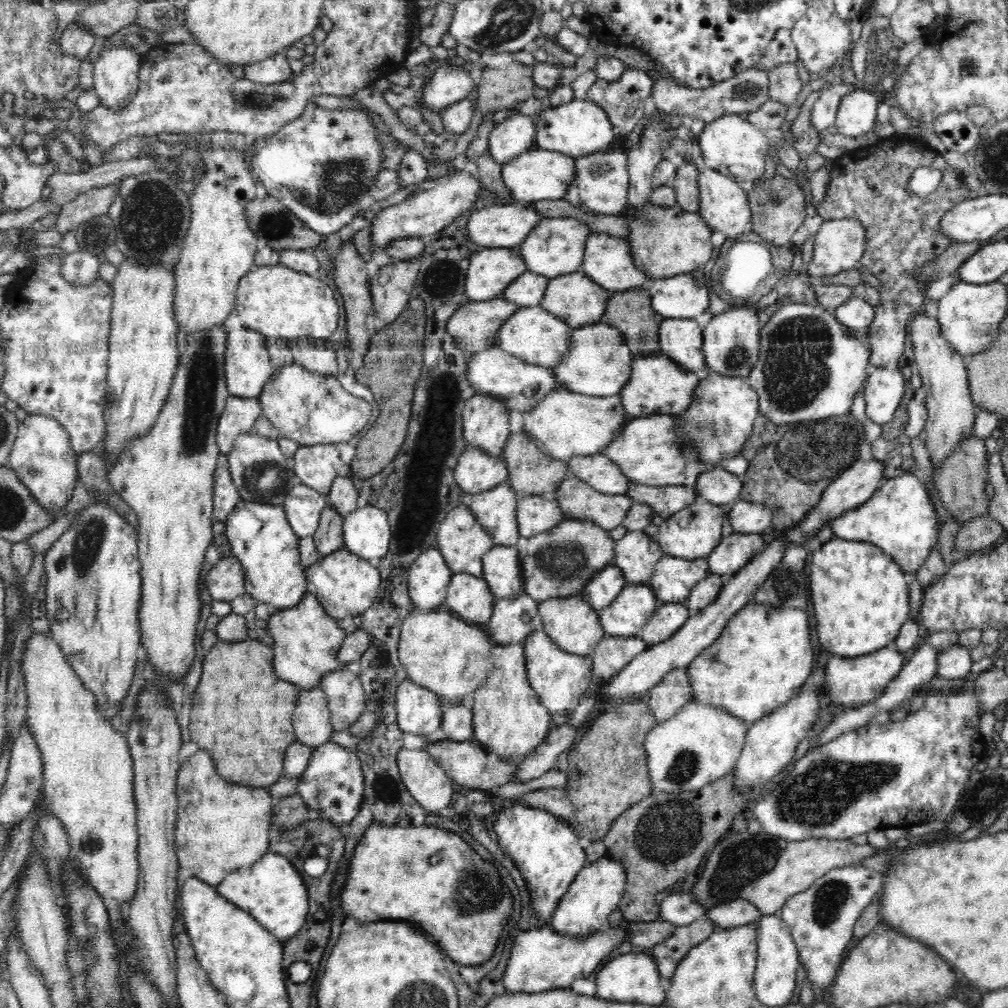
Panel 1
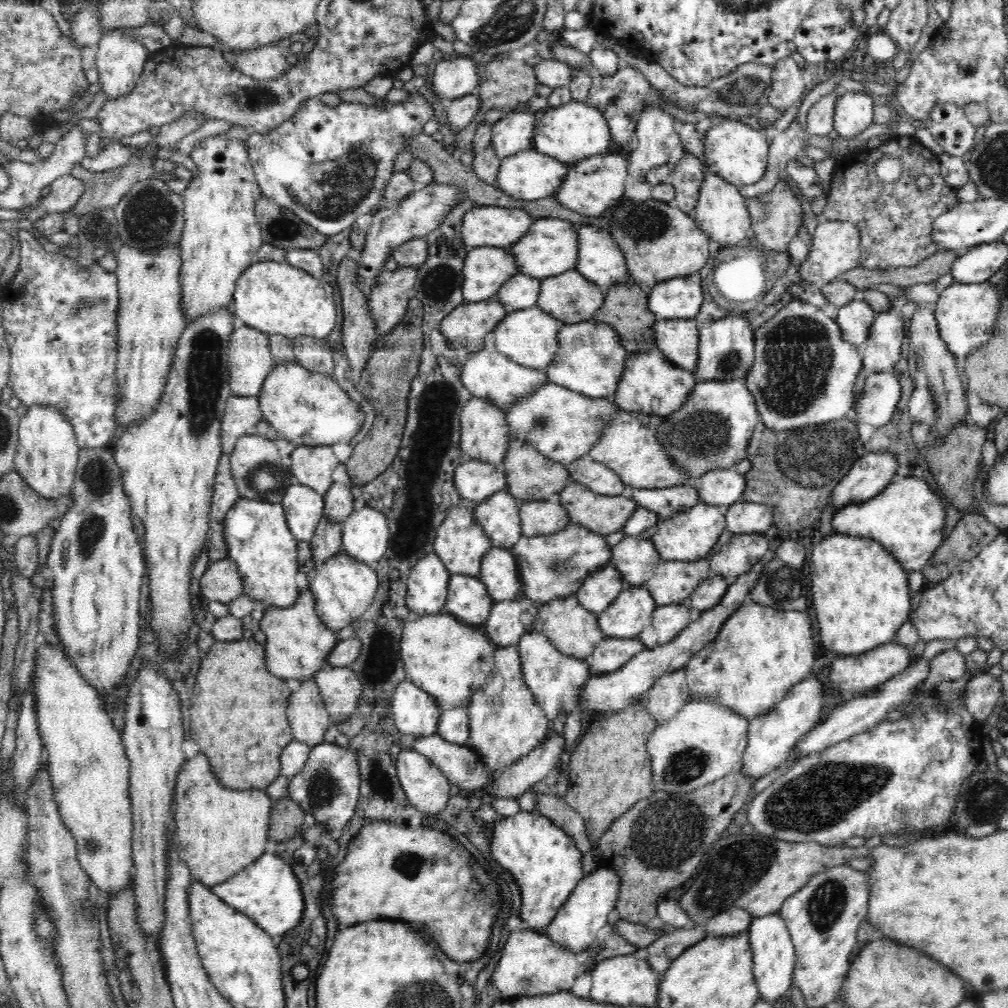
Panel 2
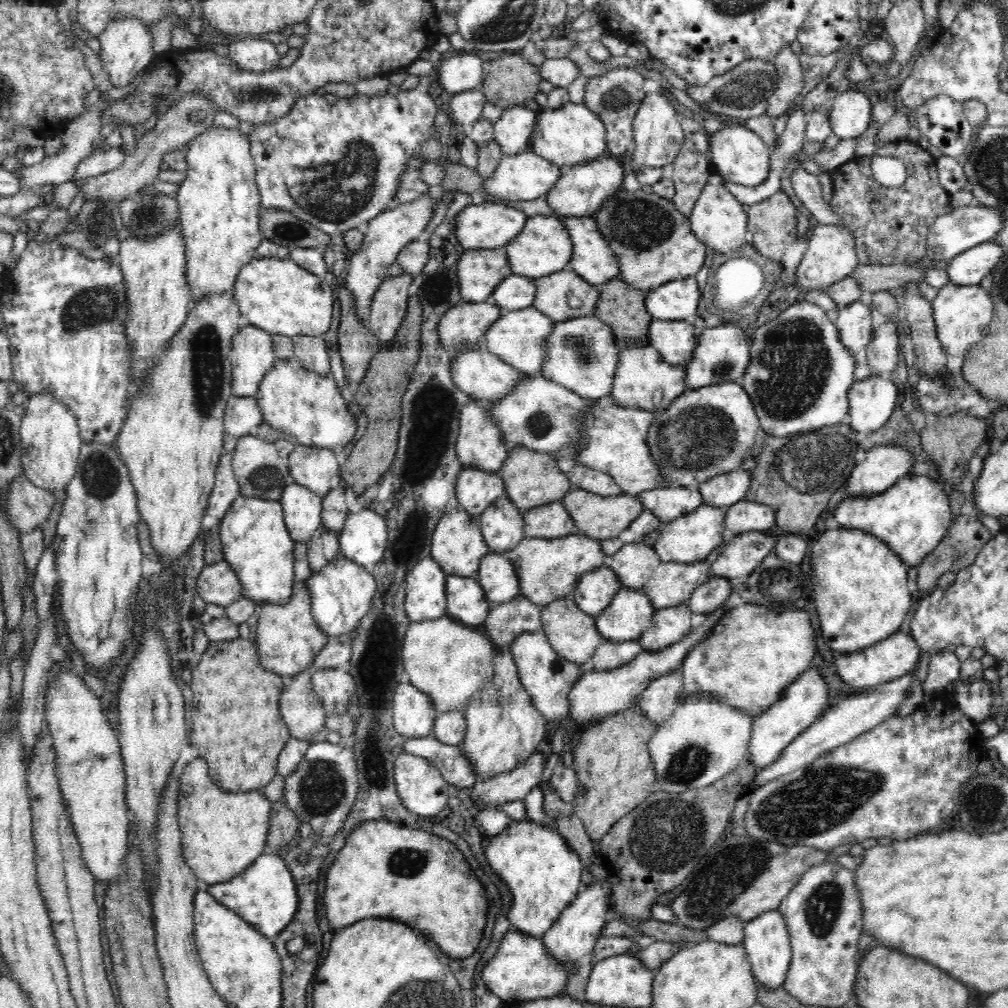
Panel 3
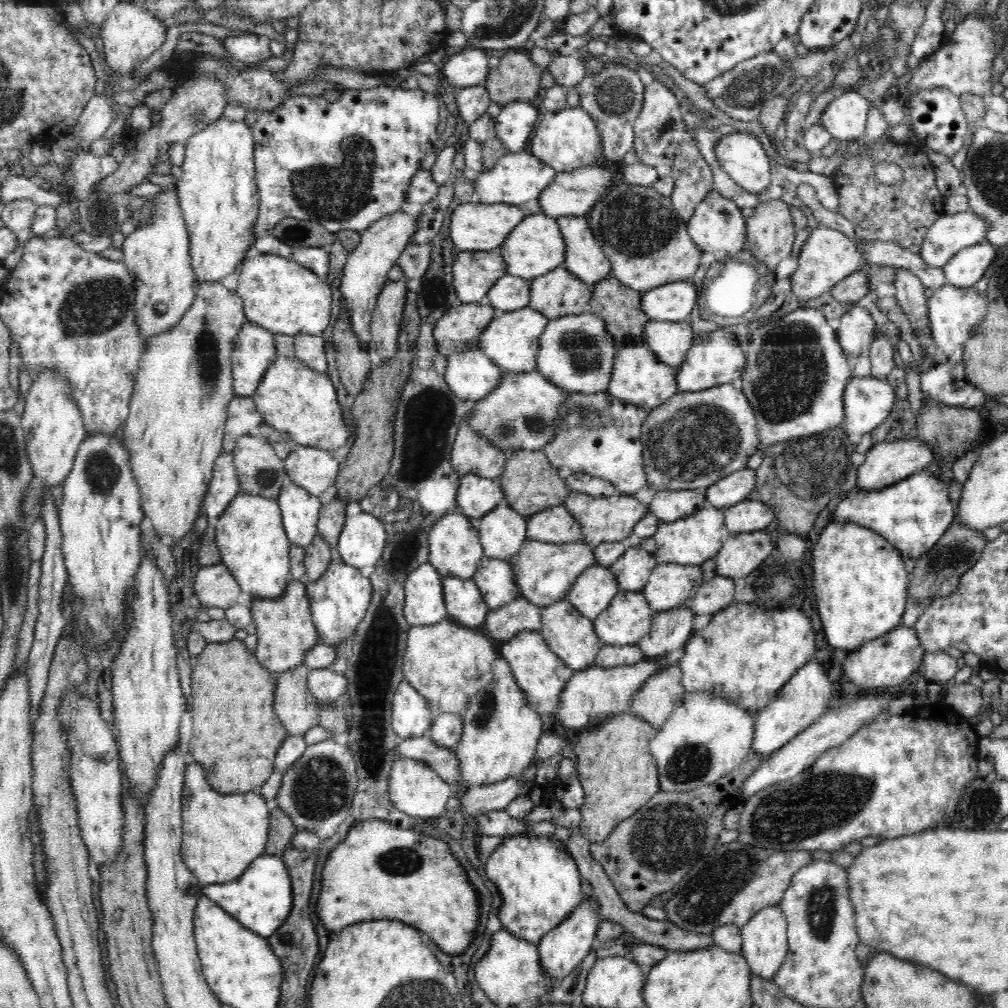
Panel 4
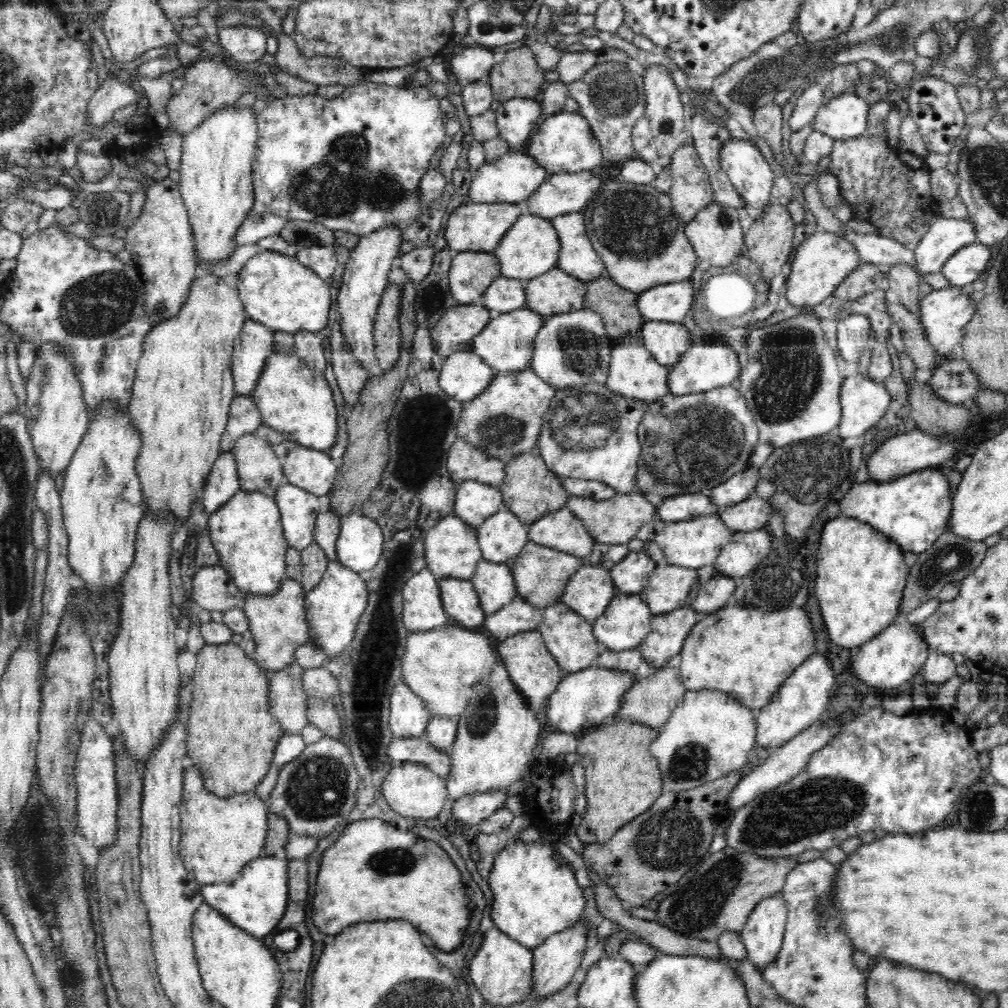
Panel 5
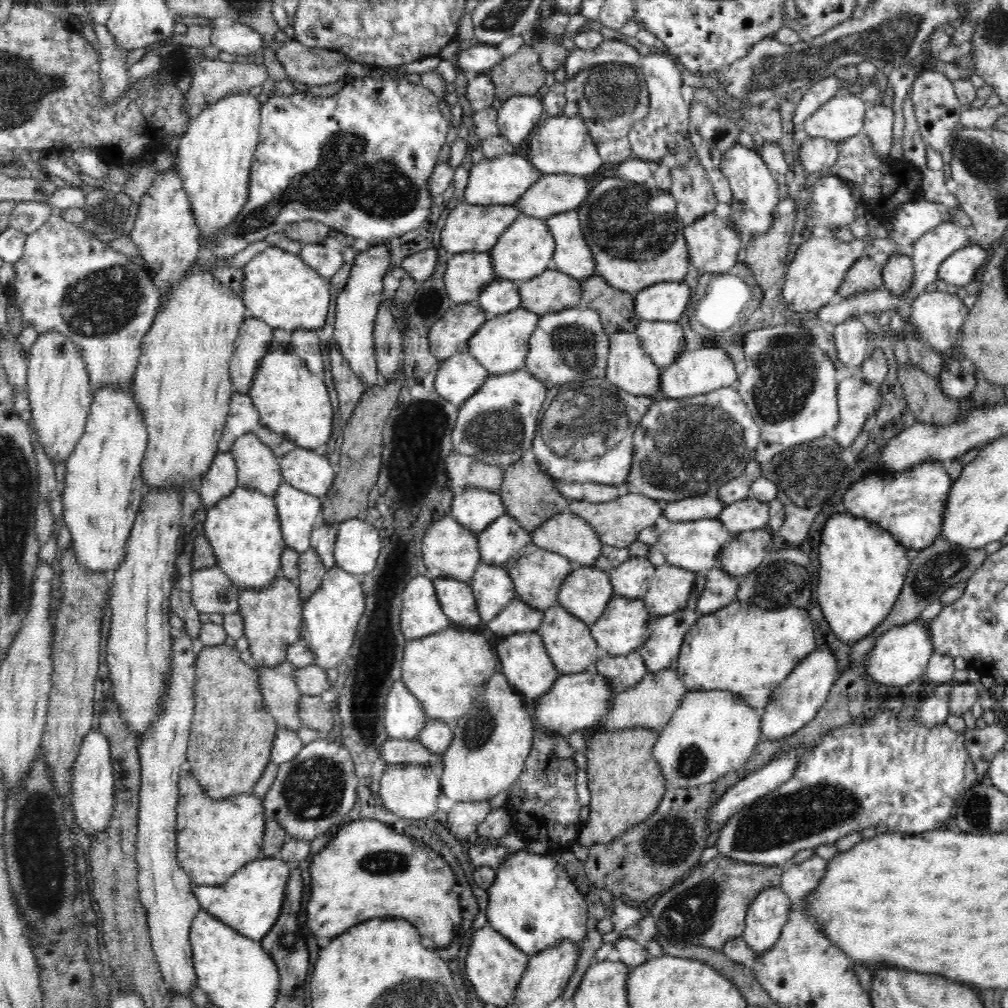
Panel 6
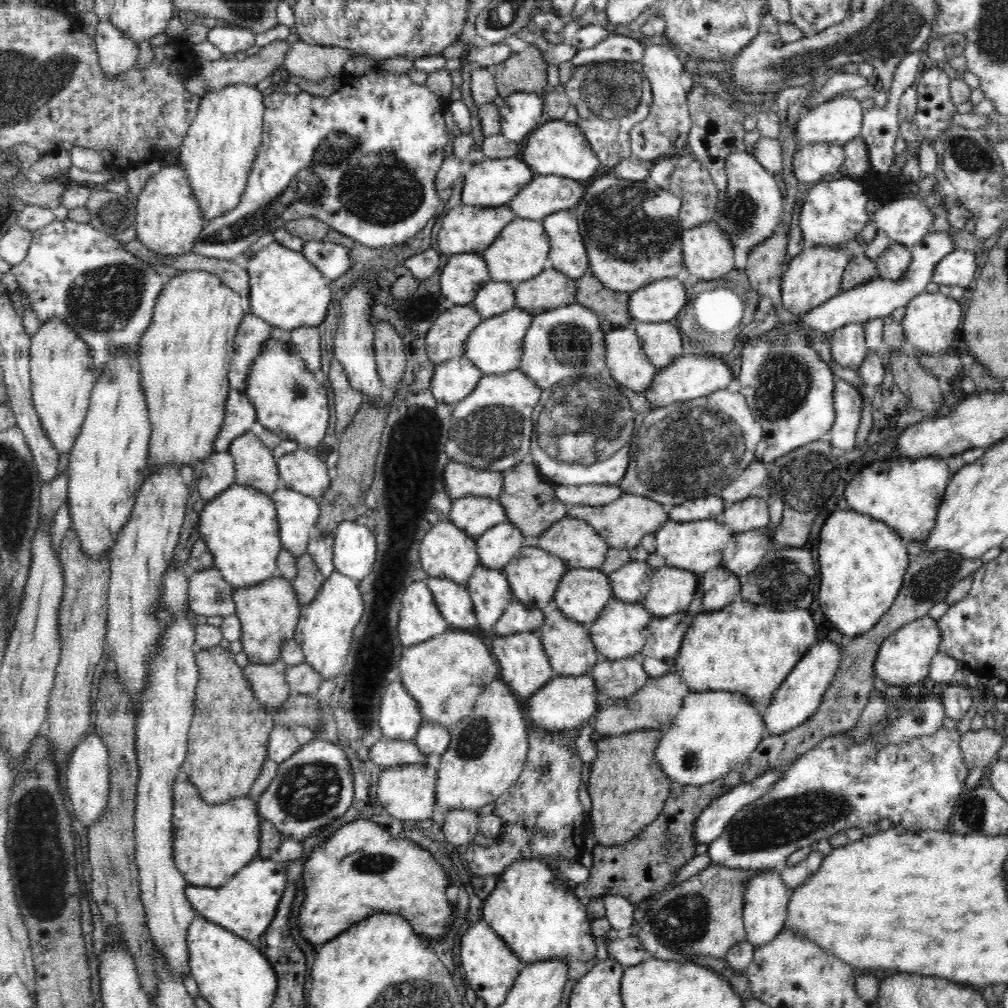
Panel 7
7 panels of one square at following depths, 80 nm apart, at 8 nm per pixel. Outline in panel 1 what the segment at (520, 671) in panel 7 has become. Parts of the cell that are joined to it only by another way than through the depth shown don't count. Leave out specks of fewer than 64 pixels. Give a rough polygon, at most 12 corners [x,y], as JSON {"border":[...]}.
{"border":[[542,629],[524,644],[527,679],[551,716],[591,687],[591,655],[564,652]]}

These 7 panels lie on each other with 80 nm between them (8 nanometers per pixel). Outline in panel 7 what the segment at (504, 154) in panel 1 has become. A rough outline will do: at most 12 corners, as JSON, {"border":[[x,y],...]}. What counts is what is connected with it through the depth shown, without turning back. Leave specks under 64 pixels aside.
{"border":[[517,92],[498,108],[501,133],[522,142],[545,119],[542,94]]}

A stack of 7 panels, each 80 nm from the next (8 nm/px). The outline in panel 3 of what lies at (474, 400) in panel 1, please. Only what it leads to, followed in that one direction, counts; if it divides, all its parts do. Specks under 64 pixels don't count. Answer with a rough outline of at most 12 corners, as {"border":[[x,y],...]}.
{"border":[[483,402],[460,414],[456,456],[497,473],[509,452]]}

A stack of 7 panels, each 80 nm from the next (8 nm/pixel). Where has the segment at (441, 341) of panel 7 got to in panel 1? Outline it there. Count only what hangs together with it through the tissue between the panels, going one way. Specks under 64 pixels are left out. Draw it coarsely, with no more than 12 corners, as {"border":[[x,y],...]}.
{"border":[[501,297],[468,301],[445,329],[470,358],[496,346],[518,309]]}

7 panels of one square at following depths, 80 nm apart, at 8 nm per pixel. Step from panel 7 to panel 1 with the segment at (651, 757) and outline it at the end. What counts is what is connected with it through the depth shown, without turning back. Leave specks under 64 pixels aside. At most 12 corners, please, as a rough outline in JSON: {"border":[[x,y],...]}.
{"border":[[646,699],[606,707],[569,750],[586,850],[652,794]]}

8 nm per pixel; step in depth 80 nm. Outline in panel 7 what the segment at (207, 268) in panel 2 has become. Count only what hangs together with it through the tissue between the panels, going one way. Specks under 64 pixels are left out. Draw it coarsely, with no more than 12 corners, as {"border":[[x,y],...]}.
{"border":[[256,85],[206,93],[179,161],[207,223],[262,144]]}

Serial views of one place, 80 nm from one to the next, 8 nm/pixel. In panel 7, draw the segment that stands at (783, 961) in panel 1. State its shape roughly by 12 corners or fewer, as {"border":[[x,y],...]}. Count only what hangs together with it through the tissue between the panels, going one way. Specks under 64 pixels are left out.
{"border":[[779,869],[744,888],[747,941],[773,941],[788,918],[791,889]]}

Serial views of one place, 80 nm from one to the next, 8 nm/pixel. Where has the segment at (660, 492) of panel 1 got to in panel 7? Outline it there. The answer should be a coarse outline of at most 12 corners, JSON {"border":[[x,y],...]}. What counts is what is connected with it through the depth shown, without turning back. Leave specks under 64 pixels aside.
{"border":[[709,495],[674,506],[669,520],[719,519],[727,502]]}

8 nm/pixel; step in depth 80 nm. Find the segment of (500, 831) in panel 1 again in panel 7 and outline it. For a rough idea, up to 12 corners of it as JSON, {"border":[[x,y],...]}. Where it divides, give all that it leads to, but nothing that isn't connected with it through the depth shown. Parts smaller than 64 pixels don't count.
{"border":[[518,860],[483,921],[523,962],[596,956],[587,906]]}

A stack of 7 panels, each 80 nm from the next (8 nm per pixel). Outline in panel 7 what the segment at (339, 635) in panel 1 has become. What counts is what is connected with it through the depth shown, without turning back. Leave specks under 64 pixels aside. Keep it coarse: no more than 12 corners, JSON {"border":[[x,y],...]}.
{"border":[[274,576],[232,594],[242,652],[279,659],[303,605]]}

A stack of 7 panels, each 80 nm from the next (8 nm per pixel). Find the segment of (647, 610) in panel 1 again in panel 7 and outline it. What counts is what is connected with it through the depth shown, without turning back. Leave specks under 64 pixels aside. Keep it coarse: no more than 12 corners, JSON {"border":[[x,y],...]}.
{"border":[[612,598],[589,630],[601,658],[646,645],[653,614]]}

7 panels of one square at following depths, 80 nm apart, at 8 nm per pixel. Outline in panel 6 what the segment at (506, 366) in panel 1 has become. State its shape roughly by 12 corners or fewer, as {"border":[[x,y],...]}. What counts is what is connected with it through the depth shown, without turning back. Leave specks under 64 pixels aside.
{"border":[[468,350],[442,362],[436,393],[461,406],[488,371]]}

